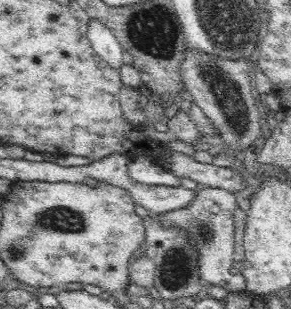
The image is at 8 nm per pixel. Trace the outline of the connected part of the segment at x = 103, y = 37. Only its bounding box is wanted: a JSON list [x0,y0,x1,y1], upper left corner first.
[87,19,123,69]

